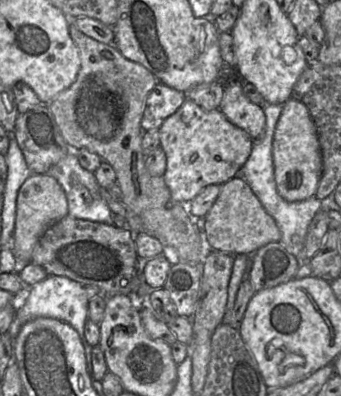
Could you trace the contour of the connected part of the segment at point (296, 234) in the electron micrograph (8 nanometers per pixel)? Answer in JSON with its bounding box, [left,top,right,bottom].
[241,104,324,254]

